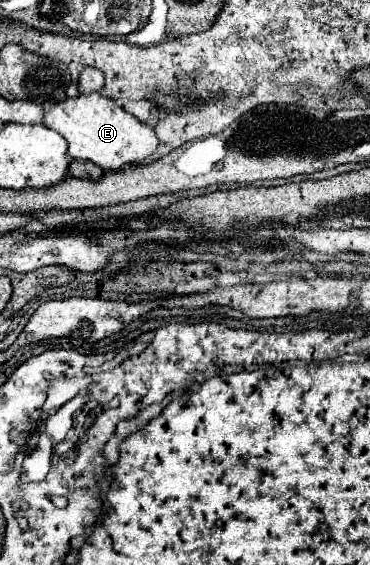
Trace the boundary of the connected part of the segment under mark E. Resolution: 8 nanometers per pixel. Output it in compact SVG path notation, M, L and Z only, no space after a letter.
M82 93L74 99L56 101L44 111L42 123L58 131L68 141L68 155L72 159L92 161L104 171L118 171L124 165L134 165L150 157L158 145L154 129L124 111L114 99L100 93Z

